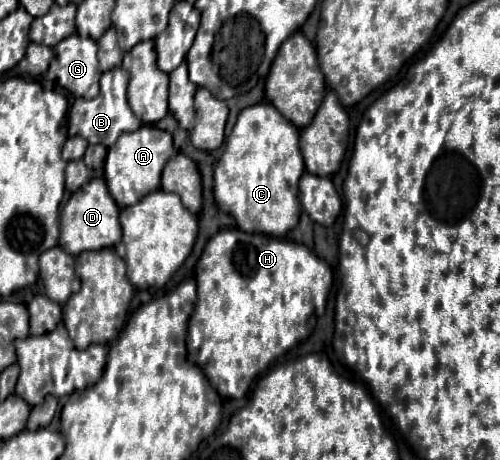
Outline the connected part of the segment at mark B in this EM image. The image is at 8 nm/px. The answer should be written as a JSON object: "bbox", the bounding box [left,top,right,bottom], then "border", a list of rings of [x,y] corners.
{"bbox":[68,68,142,146],"border":[[[114,68],[112,72],[104,72],[100,78],[100,94],[92,100],[86,98],[76,98],[70,114],[68,114],[68,122],[70,122],[70,136],[82,136],[86,138],[90,144],[104,144],[104,146],[112,146],[120,134],[124,132],[134,132],[142,126],[142,120],[138,116],[134,116],[134,112],[128,108],[128,98],[124,88],[128,86],[129,75],[124,72],[124,68]]]}

